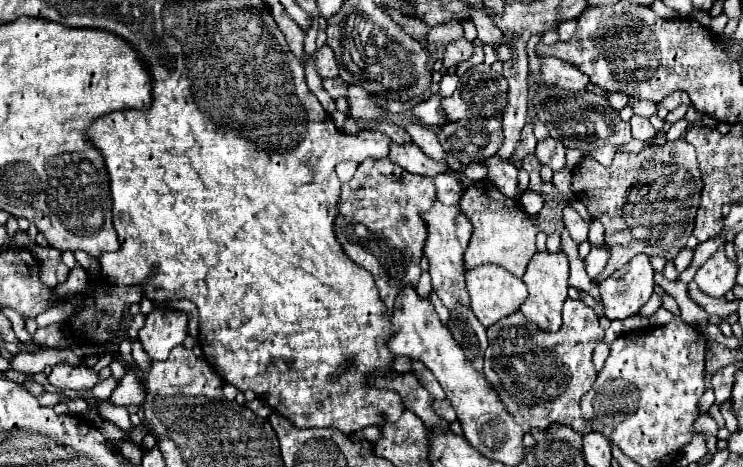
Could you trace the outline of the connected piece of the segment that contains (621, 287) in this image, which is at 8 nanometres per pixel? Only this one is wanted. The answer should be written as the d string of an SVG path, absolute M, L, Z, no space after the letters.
M646 253L636 255L628 267L600 281L600 299L608 319L632 317L654 293L654 269Z

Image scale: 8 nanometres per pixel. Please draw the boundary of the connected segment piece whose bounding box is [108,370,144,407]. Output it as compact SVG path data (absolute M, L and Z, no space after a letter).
M126 371L126 377L118 383L118 387L114 389L114 393L110 395L108 399L110 403L116 403L116 405L142 405L144 401L144 389L142 385L138 383L138 379L134 377L132 371Z

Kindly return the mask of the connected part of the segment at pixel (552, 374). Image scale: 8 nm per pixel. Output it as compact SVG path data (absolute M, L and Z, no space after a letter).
M566 299L564 309L562 309L564 323L560 331L556 333L546 333L538 327L526 325L510 325L510 321L500 321L488 329L488 351L484 355L484 375L486 381L490 381L492 389L498 393L500 401L506 405L508 413L514 417L516 423L524 425L528 423L532 429L546 429L550 423L566 423L580 431L582 435L590 433L588 421L580 415L580 397L592 389L594 379L596 379L596 369L592 363L592 351L596 343L604 337L604 331L598 325L598 315L594 313L592 307L588 307L584 301L576 299Z

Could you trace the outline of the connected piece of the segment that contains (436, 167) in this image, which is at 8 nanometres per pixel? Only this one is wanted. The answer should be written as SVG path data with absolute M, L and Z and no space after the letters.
M390 143L390 161L400 165L410 173L424 173L424 175L438 175L444 173L444 165L440 161L432 161L424 153L420 153L416 143Z

